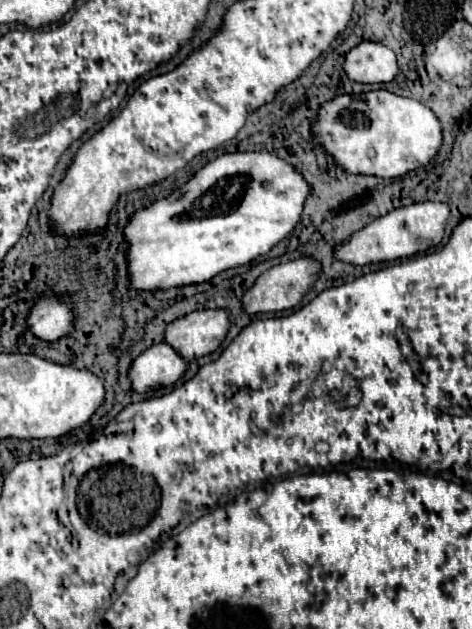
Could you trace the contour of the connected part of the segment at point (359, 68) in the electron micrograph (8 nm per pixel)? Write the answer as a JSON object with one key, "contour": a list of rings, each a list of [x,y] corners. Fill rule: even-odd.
{"contour":[[[362,41],[346,53],[344,71],[358,83],[388,83],[398,75],[396,55],[378,41]]]}

